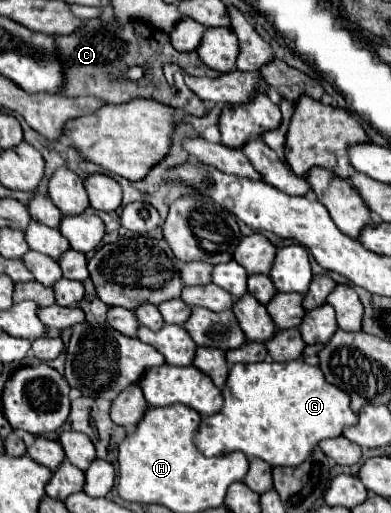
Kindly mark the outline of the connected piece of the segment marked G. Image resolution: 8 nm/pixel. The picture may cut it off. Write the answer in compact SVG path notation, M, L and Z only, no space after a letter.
M303 359L285 361L285 363L237 363L229 369L227 383L221 391L223 407L215 415L203 415L197 433L193 435L195 447L205 457L225 455L231 451L243 451L247 457L259 457L269 465L287 465L297 467L309 455L309 451L317 449L317 443L327 437L339 437L343 427L355 425L357 415L349 407L349 395L339 387L333 387L325 381L319 367L307 365Z

